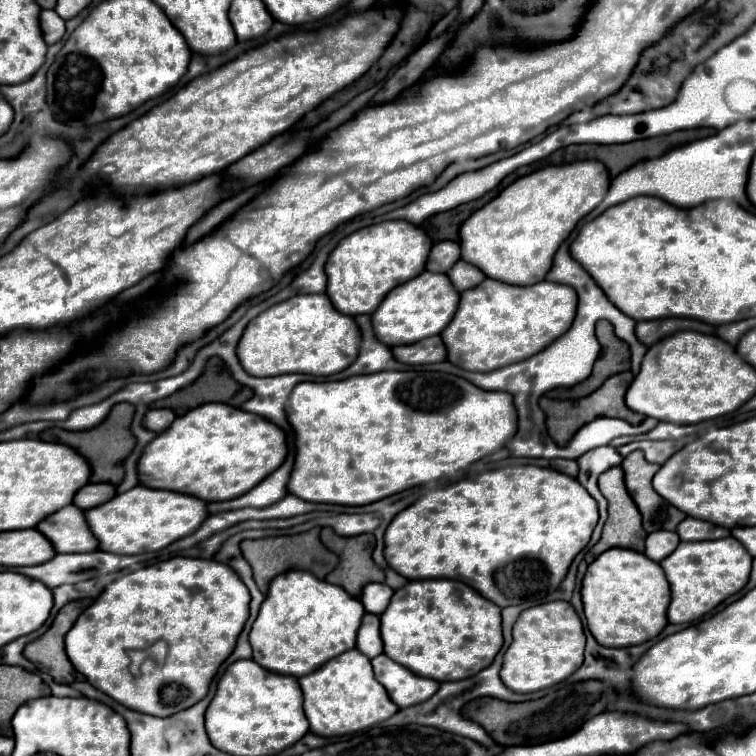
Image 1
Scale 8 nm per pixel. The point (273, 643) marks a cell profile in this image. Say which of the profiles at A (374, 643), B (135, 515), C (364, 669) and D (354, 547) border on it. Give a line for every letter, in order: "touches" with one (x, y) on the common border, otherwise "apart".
A: touches (359, 628)
B: apart
C: touches (327, 661)
D: touches (342, 588)

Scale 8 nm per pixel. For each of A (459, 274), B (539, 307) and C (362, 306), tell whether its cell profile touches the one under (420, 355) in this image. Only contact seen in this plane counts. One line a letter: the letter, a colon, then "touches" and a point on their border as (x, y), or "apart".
A: apart
B: touches (443, 345)
C: apart

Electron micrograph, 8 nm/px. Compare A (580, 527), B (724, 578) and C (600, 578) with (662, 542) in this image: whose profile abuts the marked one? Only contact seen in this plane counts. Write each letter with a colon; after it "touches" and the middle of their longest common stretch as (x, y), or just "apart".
A: apart
B: touches (671, 552)
C: touches (651, 559)

